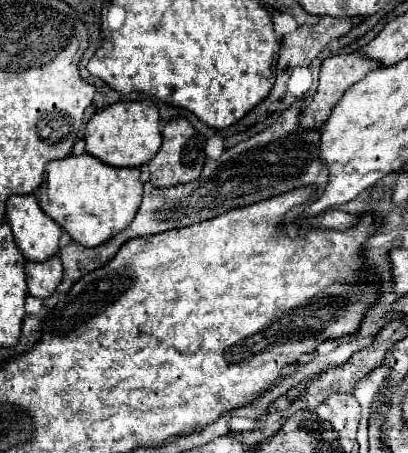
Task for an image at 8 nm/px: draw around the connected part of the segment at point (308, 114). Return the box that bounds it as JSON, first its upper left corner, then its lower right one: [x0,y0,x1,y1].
[300,55,374,129]

